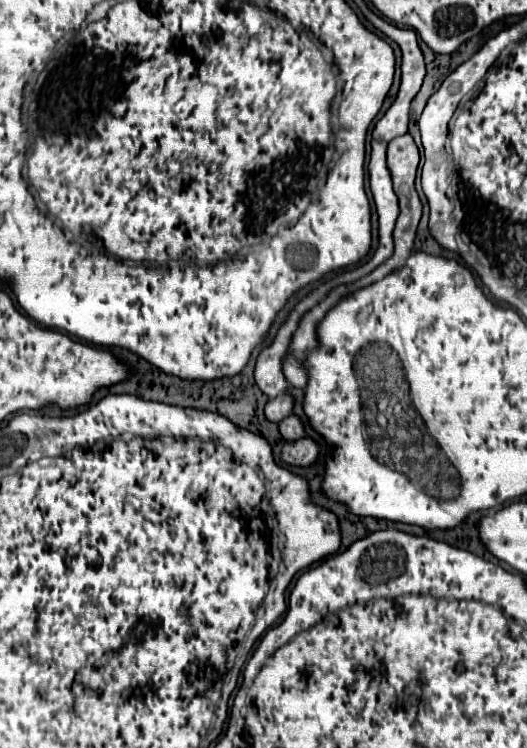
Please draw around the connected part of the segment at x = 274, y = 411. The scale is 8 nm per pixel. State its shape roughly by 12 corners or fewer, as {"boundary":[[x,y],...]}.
{"boundary":[[280,394],[266,404],[270,422],[290,416],[292,396]]}

